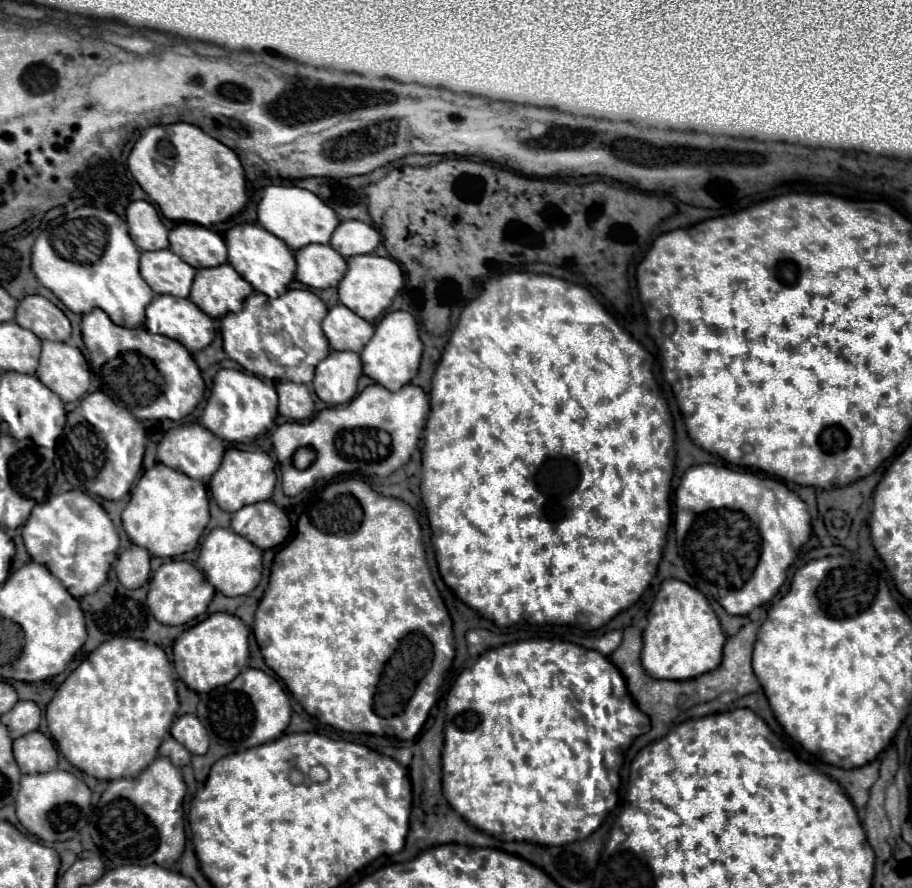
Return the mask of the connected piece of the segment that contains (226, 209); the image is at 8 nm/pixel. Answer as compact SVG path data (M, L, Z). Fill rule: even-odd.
M174 123L174 125L154 125L148 127L142 137L134 143L128 155L128 169L138 185L146 191L146 195L160 207L162 215L172 221L188 221L196 225L212 225L222 223L240 213L247 204L246 177L244 169L232 149L222 145L220 141L206 135L200 127L190 123Z

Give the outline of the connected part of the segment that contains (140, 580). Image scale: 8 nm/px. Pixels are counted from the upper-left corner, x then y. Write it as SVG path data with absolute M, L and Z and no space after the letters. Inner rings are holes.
M130 545L118 557L116 575L126 589L144 587L150 579L150 553L138 545Z

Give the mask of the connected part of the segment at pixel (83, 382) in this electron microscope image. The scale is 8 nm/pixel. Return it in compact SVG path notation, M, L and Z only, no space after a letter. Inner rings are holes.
M42 341L40 367L36 377L62 401L78 401L87 393L92 372L78 347Z

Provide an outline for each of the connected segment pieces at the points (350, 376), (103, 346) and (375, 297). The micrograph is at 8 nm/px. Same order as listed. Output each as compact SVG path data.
M330 351L330 355L316 365L314 391L330 405L344 405L354 399L360 375L362 361L358 353Z
M94 309L92 313L84 315L82 339L88 351L89 365L100 379L100 389L142 421L178 421L192 413L204 397L200 369L193 356L178 341L154 335L146 327L118 327L102 309Z
M354 255L348 259L348 273L338 285L340 303L346 305L350 311L354 311L358 317L366 321L376 321L390 305L405 283L405 278L400 265L390 257L378 257L378 255Z

